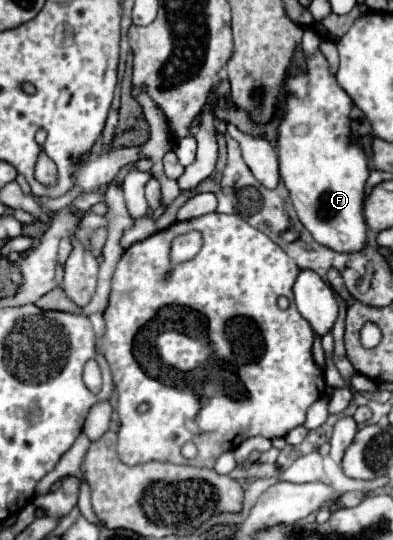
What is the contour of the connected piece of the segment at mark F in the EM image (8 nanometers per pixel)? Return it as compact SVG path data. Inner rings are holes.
M312 27L304 29L302 51L308 61L308 71L286 81L286 115L278 133L280 177L290 191L298 219L316 243L336 253L358 253L368 247L368 227L362 215L368 161L364 151L348 135L352 99L328 71L328 63L318 49L320 41L320 35Z

